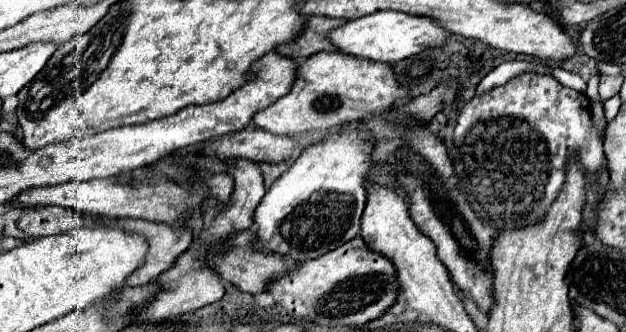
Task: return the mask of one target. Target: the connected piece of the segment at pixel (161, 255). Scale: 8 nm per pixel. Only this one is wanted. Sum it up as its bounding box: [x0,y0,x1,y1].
[107,219,195,287]

